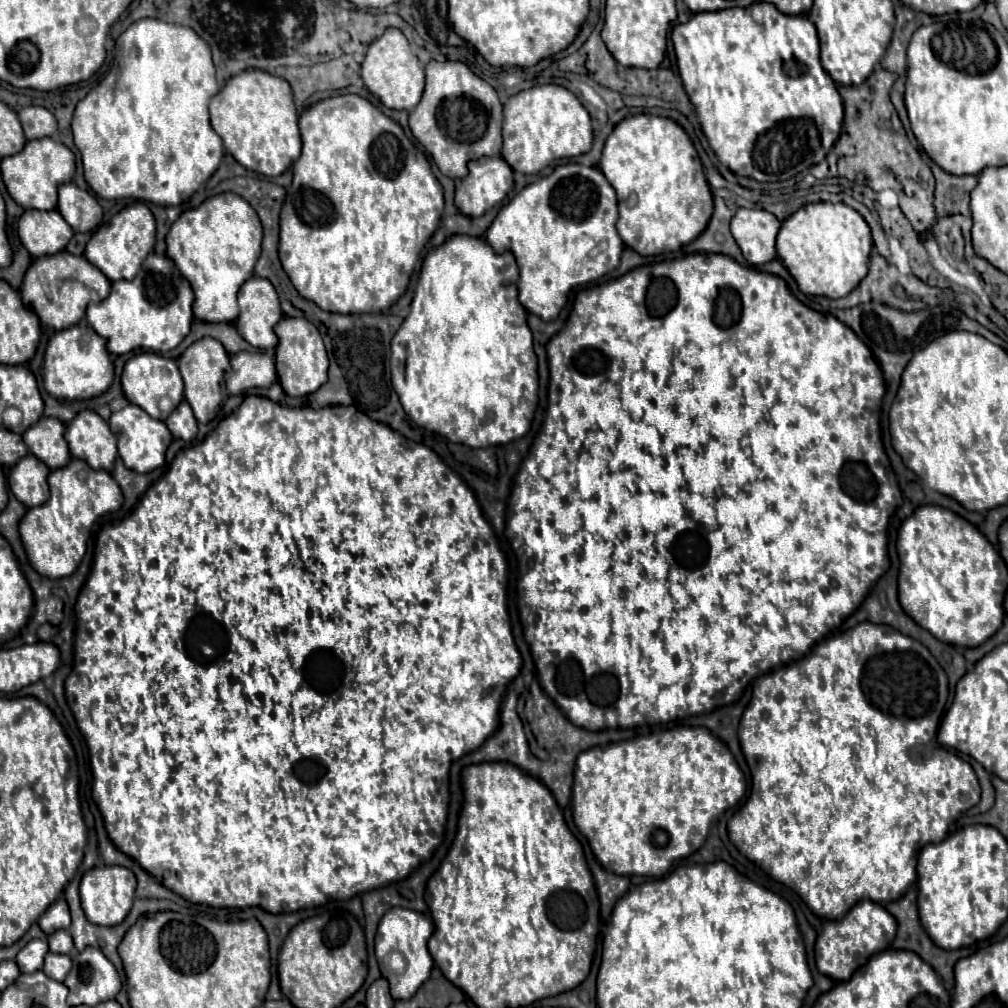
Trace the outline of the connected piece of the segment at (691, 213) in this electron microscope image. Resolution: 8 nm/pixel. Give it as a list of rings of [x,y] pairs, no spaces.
[[[638,114],[638,116],[628,116],[608,136],[602,158],[600,158],[600,170],[608,178],[610,186],[616,190],[618,196],[618,208],[620,208],[620,218],[618,218],[618,234],[622,242],[636,250],[642,256],[654,256],[660,252],[670,252],[678,250],[682,244],[688,244],[694,240],[698,234],[704,232],[714,204],[712,204],[712,190],[704,178],[702,164],[698,158],[698,152],[694,144],[690,142],[688,134],[680,124],[676,124],[670,118],[662,116],[652,116],[652,114]]]

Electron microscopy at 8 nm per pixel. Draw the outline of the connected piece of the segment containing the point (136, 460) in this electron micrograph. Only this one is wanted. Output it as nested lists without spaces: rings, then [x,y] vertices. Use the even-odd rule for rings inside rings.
[[[128,404],[122,410],[112,412],[108,424],[114,436],[118,438],[118,454],[124,460],[126,468],[136,470],[136,472],[150,472],[164,464],[164,454],[166,454],[168,444],[172,442],[172,436],[162,420],[154,420],[136,404]]]

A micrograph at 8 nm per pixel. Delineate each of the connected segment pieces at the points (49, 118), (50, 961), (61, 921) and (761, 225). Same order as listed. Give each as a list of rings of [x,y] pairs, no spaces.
[[[24,106],[18,112],[18,120],[22,122],[24,134],[28,140],[52,136],[56,132],[56,118],[44,106]]]
[[[48,952],[42,970],[44,970],[46,976],[62,982],[62,980],[66,978],[66,974],[70,972],[70,968],[72,968],[72,960],[70,960],[68,954],[66,954],[66,956],[58,956],[58,954],[54,954],[54,952]]]
[[[58,898],[38,920],[40,928],[50,934],[54,930],[66,930],[70,926],[70,908],[64,898]]]
[[[740,208],[732,218],[732,236],[748,264],[758,266],[776,258],[776,234],[780,220],[766,210]]]

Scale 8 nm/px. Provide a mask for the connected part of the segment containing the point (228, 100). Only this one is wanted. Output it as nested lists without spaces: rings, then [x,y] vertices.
[[[244,70],[232,76],[224,88],[210,100],[210,122],[224,140],[224,148],[246,168],[278,176],[300,156],[298,110],[292,100],[292,88],[284,78],[264,70]]]

